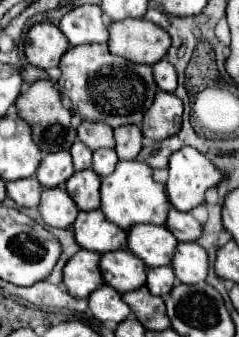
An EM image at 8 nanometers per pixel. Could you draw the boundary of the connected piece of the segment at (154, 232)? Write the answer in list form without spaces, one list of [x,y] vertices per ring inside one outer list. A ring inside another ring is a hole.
[[[137,224],[127,236],[127,250],[141,258],[147,268],[167,266],[175,252],[175,244],[175,236],[171,236],[163,226]]]

